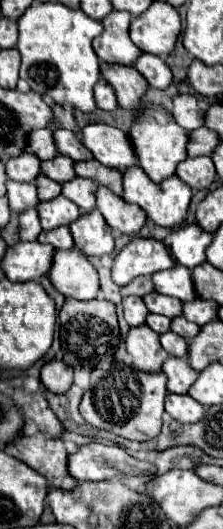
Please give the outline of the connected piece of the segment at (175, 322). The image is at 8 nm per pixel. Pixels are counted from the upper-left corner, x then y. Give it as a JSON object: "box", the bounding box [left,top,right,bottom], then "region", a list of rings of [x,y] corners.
{"box":[172,315,200,341],"region":[[[180,315],[180,317],[174,317],[174,319],[172,319],[172,331],[190,341],[192,337],[196,337],[196,335],[200,333],[200,327],[194,325],[194,323],[190,323],[190,321],[186,321],[186,319]]]}

